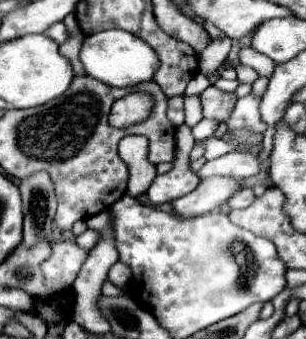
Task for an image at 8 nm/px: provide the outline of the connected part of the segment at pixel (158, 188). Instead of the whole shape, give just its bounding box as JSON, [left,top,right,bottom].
[147,125,199,205]

